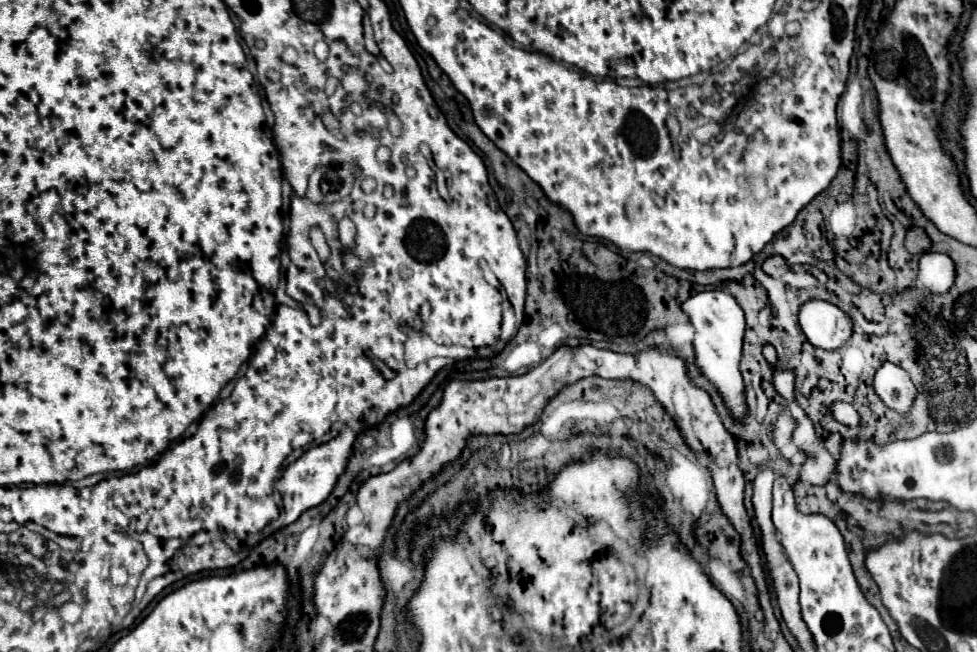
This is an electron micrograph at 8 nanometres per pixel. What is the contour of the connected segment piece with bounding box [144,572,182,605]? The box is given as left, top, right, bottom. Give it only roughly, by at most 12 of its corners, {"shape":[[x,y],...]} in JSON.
{"shape":[[168,572],[148,584],[147,605],[166,587],[181,579],[181,572]]}

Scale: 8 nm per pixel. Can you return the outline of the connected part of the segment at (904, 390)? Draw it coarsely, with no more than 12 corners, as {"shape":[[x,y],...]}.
{"shape":[[885,362],[875,392],[885,406],[907,414],[917,388],[907,372]]}

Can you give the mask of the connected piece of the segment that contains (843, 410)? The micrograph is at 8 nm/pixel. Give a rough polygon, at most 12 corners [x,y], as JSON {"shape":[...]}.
{"shape":[[845,402],[831,406],[835,420],[857,428],[861,424],[859,412]]}

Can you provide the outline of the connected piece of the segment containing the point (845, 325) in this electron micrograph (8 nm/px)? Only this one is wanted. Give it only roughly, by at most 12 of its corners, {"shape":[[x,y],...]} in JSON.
{"shape":[[823,300],[803,304],[807,340],[837,350],[853,334],[851,318]]}

